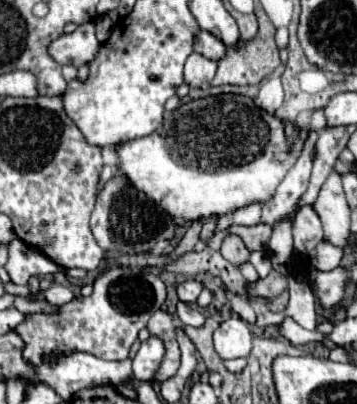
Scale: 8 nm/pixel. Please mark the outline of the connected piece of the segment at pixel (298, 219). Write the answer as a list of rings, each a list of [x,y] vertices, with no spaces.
[[[303,206],[293,218],[293,248],[297,254],[313,250],[323,240],[321,220],[311,206]]]

